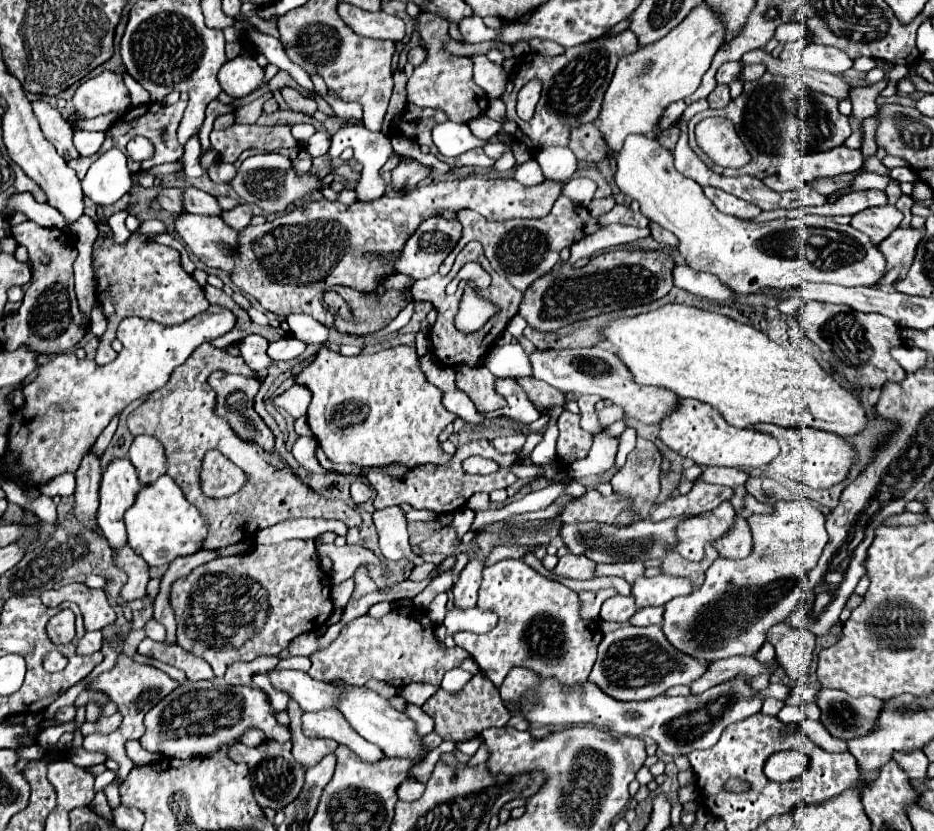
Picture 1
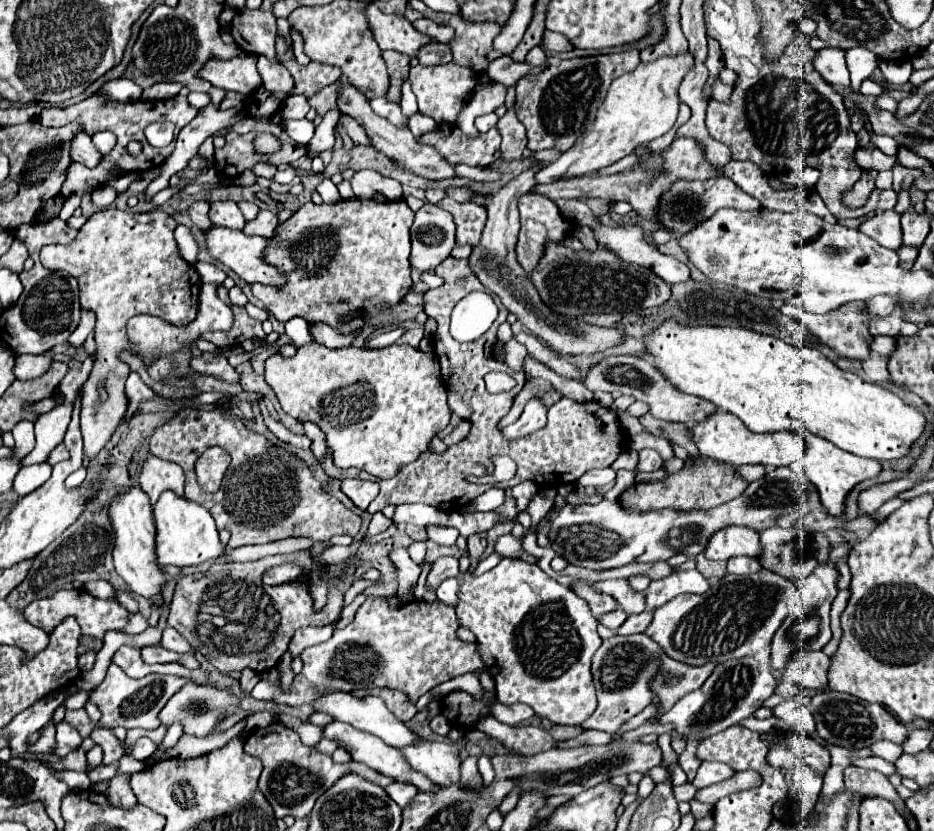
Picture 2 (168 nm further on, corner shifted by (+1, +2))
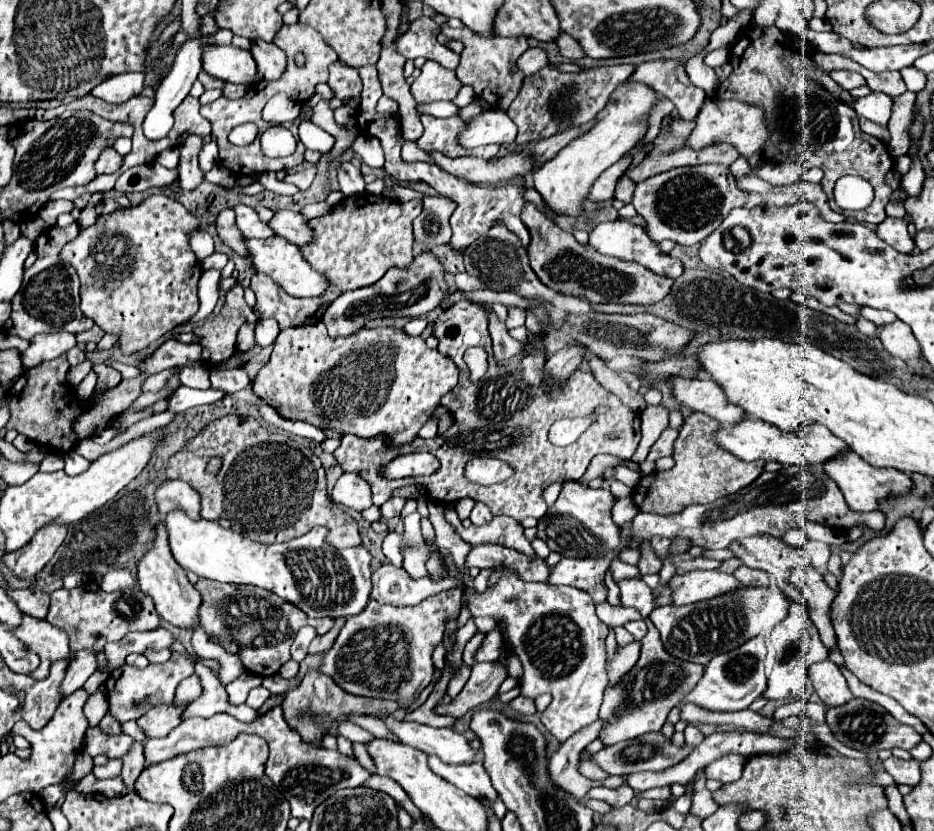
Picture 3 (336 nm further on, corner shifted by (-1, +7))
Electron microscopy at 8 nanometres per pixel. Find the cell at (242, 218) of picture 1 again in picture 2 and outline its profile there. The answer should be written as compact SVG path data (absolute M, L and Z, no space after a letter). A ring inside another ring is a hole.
M260 211L254 221L246 223L244 233L246 235L262 235L262 237L270 239L270 237L274 237L274 231L276 231L278 225L280 225L280 221L278 221L276 213L272 213L272 211Z

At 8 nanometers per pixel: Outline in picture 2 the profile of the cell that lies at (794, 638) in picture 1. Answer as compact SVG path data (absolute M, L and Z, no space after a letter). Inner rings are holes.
M822 651L802 653L790 657L784 669L784 679L796 683L802 689L828 689L828 669L830 657L826 657Z

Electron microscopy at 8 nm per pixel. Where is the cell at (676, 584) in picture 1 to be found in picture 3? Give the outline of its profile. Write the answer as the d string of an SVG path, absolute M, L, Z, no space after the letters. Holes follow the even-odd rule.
M694 570L684 574L674 574L668 586L672 590L672 604L684 606L736 590L736 586L742 584L732 574L724 574L718 570Z

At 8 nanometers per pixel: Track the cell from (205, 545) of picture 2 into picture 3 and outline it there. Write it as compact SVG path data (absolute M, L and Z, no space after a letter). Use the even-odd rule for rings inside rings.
M174 508L166 514L166 528L172 556L184 570L218 582L240 582L268 588L282 600L300 606L310 618L348 618L358 614L370 598L370 550L364 546L334 548L328 542L328 528L324 526L316 526L308 534L284 544L264 546L250 542L232 530L224 530L216 520L192 520L184 510Z

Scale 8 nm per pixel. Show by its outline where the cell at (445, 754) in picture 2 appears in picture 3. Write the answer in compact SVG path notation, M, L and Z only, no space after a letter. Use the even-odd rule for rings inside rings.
M428 756L428 766L434 774L448 780L456 788L464 790L474 798L484 798L490 804L496 800L498 792L490 784L490 776L486 774L482 762L472 764L446 764L438 756Z

